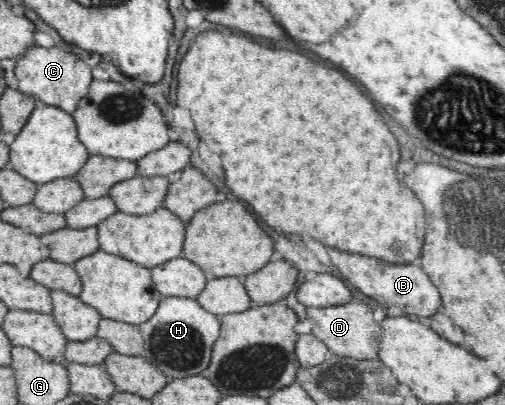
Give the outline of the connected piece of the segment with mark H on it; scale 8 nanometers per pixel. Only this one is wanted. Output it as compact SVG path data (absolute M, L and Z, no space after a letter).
M163 297L152 318L139 325L142 331L141 356L160 369L170 381L174 378L200 375L210 365L212 346L218 340L219 316L204 310L193 298Z

